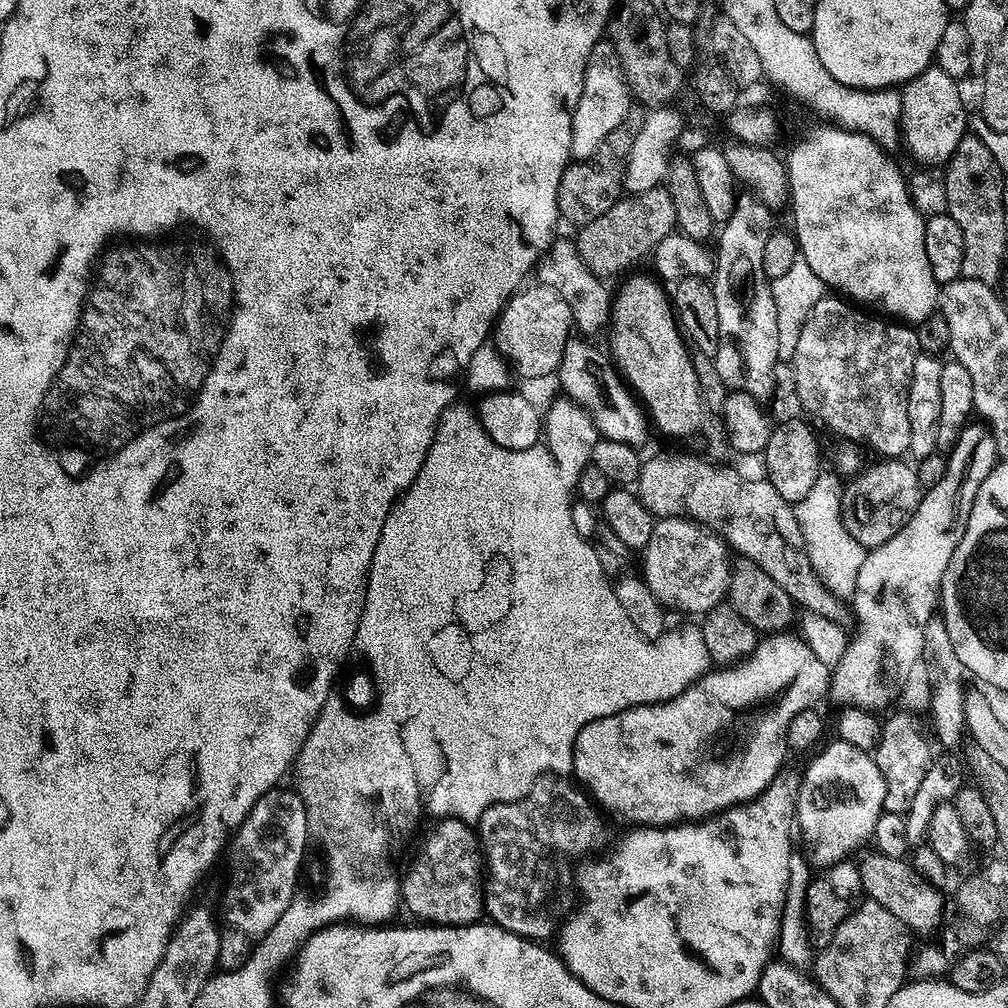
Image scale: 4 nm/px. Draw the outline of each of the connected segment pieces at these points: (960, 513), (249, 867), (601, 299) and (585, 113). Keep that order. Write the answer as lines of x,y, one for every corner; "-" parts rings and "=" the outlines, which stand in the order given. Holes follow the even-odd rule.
976,422
969,423
957,440
956,447
951,449
942,482
921,495
918,510
910,522
906,522
906,526
894,534
894,538
882,542
882,546
871,549
865,555
862,570
858,570
856,589
850,597
850,608
852,604
856,611
856,636
854,632
846,654
842,654
830,672
830,696
844,704
840,706
864,705
876,710
886,707
895,698
896,691
901,691
902,681
911,668
906,660
906,648
923,648
923,634
927,620
934,614
935,608
932,607
937,607
940,599
940,583
946,574
946,566
950,566
950,558
958,542
962,542
962,534
966,534
966,522
970,522
970,510
978,498
978,486
986,482
986,474
990,474
997,462
996,443
989,429
-
880,632
884,634
882,638
892,640
892,644
888,642
884,648
880,648
=
285,786
271,788
250,810
250,814
236,829
227,849
228,877
224,880
224,893
220,896
220,912
218,911
218,927
220,929
219,963
225,969
237,968
246,962
246,958
254,950
254,946
271,928
278,918
290,906
298,895
296,879
300,876
300,867
304,864
304,851
308,848
310,833
308,815
299,791
292,792
=
553,239
547,251
540,257
538,263
539,283
547,286
550,290
557,292
566,302
566,306
570,306
572,318
577,329
580,328
585,337
592,338
592,335
599,330
600,327
609,323
612,314
612,302
614,299
611,291
607,292
605,281
598,279
594,274
590,274
590,270
586,266
586,262
582,262
582,258
576,249
575,239
560,240
=
601,39
588,55
586,74
582,82
582,98
578,98
576,109
572,112
572,156
576,160
588,160
602,146
606,134
617,126
622,126
622,118
634,107
634,97
624,81
620,69
620,59
614,50
611,39

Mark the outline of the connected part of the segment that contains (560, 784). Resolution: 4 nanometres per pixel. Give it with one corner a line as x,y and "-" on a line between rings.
551,774
536,780
522,799
487,808
478,821
478,839
486,861
484,910
487,919
504,931
523,936
526,940
547,941
548,934
554,930
554,924
552,928
552,920
548,917
548,899
556,888
556,871
566,867
568,860
574,856
588,854
583,852
590,851
599,842
604,832
599,815
597,805
571,779

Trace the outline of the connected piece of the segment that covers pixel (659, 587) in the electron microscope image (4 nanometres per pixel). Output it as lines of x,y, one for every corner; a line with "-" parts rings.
665,516
657,519
654,530
650,534
650,542
642,549
642,556
644,556
642,579
648,583
654,598
658,598
665,609
677,608
680,612
703,614
727,597
730,549
715,532
708,531
695,520
683,516

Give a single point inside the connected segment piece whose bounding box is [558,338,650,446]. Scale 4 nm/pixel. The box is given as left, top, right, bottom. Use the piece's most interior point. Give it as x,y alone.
590,378

